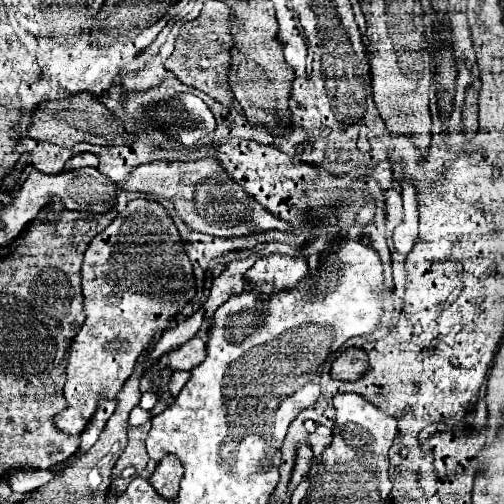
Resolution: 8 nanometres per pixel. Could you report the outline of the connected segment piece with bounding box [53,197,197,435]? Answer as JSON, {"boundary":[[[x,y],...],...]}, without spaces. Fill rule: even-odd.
{"boundary":[[[135,199],[131,201],[117,219],[99,233],[89,249],[85,251],[83,261],[83,305],[85,305],[85,325],[73,339],[69,349],[69,363],[67,363],[67,383],[65,383],[65,399],[67,409],[53,417],[53,423],[65,435],[81,435],[95,415],[99,399],[115,399],[121,391],[123,383],[133,375],[137,359],[149,351],[167,329],[167,321],[177,317],[185,305],[195,299],[195,277],[193,277],[193,263],[183,249],[183,241],[179,231],[169,217],[167,209],[153,201],[153,199]]]}

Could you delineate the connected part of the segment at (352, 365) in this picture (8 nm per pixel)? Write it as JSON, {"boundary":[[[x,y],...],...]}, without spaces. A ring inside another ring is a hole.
{"boundary":[[[349,347],[345,349],[331,365],[331,377],[339,381],[353,381],[361,377],[367,369],[367,357],[363,349]]]}

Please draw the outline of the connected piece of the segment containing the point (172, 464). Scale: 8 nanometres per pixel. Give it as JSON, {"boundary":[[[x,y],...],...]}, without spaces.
{"boundary":[[[165,455],[159,465],[157,471],[151,475],[151,485],[153,489],[163,495],[165,499],[173,501],[179,493],[179,481],[183,477],[183,465],[175,455]]]}

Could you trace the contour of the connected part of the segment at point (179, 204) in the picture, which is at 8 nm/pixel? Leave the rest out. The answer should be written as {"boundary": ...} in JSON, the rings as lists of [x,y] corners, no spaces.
{"boundary":[[[203,157],[197,161],[155,161],[149,165],[139,165],[133,169],[125,185],[119,185],[131,191],[149,193],[149,197],[165,197],[169,199],[179,217],[195,231],[221,235],[221,237],[241,237],[255,235],[269,229],[293,231],[293,227],[271,215],[265,207],[261,207],[243,187],[233,181],[223,165],[215,157]]]}

